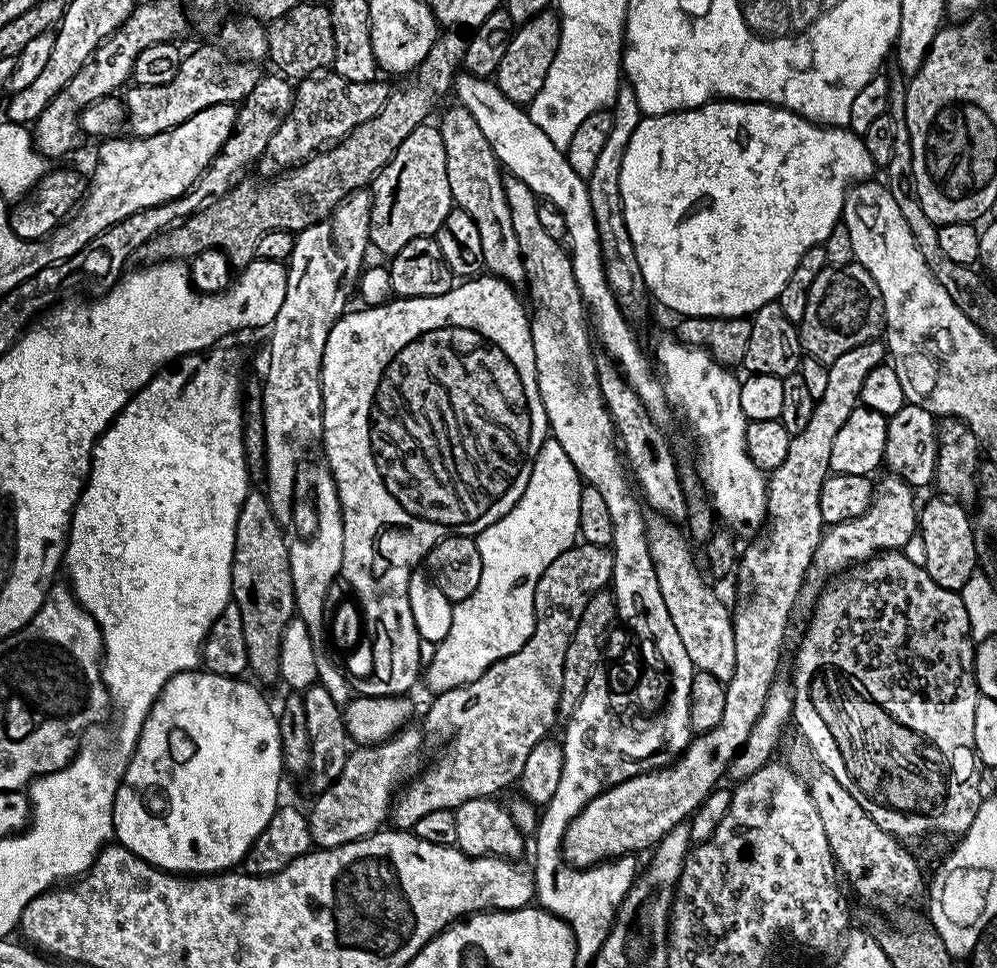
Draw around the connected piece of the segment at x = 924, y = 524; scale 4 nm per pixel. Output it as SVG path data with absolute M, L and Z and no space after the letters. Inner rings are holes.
M947 498L935 499L930 501L925 508L923 505L918 512L918 535L926 546L926 564L924 568L930 574L930 578L934 578L934 582L938 582L938 586L942 586L951 592L959 592L962 586L966 586L970 574L977 571L978 568L976 543L972 533L973 517L968 512L969 509L957 501Z

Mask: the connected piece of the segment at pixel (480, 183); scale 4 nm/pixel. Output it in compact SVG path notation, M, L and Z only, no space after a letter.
M452 106L438 120L438 127L442 134L442 146L446 146L446 178L450 178L452 202L460 212L469 215L477 226L484 268L499 280L506 280L513 286L523 285L522 250L518 250L518 238L514 234L514 222L510 219L510 206L506 202L504 176L494 150L490 150L490 142L486 142L470 110L459 106Z

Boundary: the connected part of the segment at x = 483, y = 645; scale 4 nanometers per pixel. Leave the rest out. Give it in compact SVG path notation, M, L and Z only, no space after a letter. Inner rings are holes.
M554 439L545 440L538 450L538 458L534 462L534 470L530 474L530 482L526 482L526 494L520 501L494 526L486 526L479 536L475 537L478 554L482 554L482 582L480 590L470 594L470 598L455 601L452 605L454 622L450 622L450 631L440 644L435 645L432 661L426 664L426 680L428 676L429 693L435 694L454 690L458 686L466 686L474 682L474 678L482 678L482 674L494 662L522 650L526 642L534 634L536 625L536 603L534 590L550 562L558 558L567 548L577 543L580 535L578 526L578 498L582 481L578 470L574 470L574 462L566 458L566 450L558 446Z

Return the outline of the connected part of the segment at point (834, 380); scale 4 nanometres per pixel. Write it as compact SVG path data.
M877 338L870 342L862 342L862 346L854 346L828 367L827 387L822 398L816 400L814 414L810 414L810 422L806 427L793 436L790 450L778 466L768 476L768 515L762 531L748 549L741 551L738 556L738 577L744 583L744 597L736 604L736 609L730 612L734 626L734 674L725 683L726 706L722 709L722 718L714 730L693 735L688 741L688 747L672 761L671 764L650 772L643 772L621 784L607 788L598 798L594 798L570 822L566 828L562 850L564 860L573 868L593 868L604 860L614 860L617 856L640 854L640 851L651 849L674 826L685 823L695 812L698 805L712 793L712 789L721 783L720 778L729 769L737 753L743 748L746 738L754 722L762 712L762 706L768 697L768 690L777 679L776 670L780 666L780 647L784 644L784 635L788 632L788 615L792 607L797 607L800 599L800 587L808 573L810 562L814 558L814 550L818 550L820 537L826 531L822 518L822 510L818 507L818 494L822 490L822 482L830 475L830 450L834 447L834 438L838 430L846 426L846 418L860 404L862 382L870 370L885 363L886 345L883 339Z

